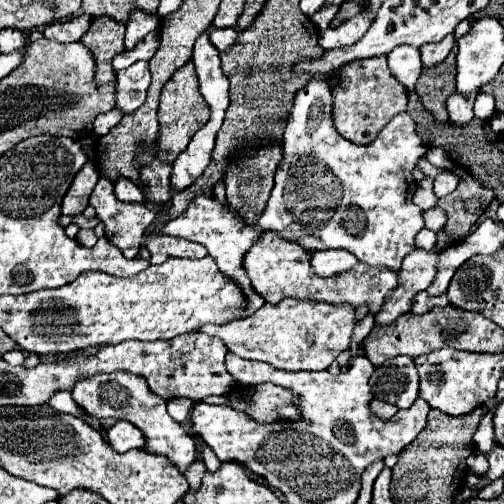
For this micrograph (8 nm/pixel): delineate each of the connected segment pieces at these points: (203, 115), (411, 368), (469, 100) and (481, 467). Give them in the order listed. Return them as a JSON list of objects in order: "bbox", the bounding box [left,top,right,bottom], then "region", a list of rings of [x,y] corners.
[{"bbox":[158,61,210,163],"region":[[[188,61],[184,67],[180,67],[172,79],[164,85],[162,95],[160,95],[160,107],[158,107],[158,121],[160,121],[160,151],[162,159],[166,163],[172,163],[190,143],[194,133],[210,119],[210,109],[204,101],[204,97],[198,91],[198,77],[194,71],[194,63]]]},{"bbox":[370,355,418,409],"region":[[[404,355],[388,359],[388,363],[374,369],[370,387],[376,399],[392,403],[398,409],[408,409],[418,397],[418,371],[414,361]]]},{"bbox":[448,95,476,127],"region":[[[452,95],[452,99],[448,99],[448,115],[450,115],[450,123],[456,127],[464,127],[466,123],[470,123],[474,119],[472,113],[472,105],[474,105],[476,95]]]},{"bbox":[468,451,488,475],"region":[[[478,451],[472,453],[472,455],[468,457],[468,469],[470,469],[472,473],[484,475],[484,471],[488,471],[488,459],[486,459],[486,455],[480,455]]]}]

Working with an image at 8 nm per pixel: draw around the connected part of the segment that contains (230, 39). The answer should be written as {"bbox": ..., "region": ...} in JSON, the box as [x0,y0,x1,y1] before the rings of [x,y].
{"bbox":[210,27,238,51],"region":[[[216,27],[210,29],[210,41],[214,47],[218,47],[218,51],[228,51],[234,45],[236,37],[238,37],[236,29],[216,29]]]}

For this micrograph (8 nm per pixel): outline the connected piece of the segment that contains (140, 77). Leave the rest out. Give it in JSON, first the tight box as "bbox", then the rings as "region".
{"bbox":[114,61,150,113],"region":[[[136,61],[128,69],[116,75],[116,105],[114,109],[122,113],[132,113],[136,111],[144,99],[146,91],[150,87],[150,71],[148,71],[148,61]]]}

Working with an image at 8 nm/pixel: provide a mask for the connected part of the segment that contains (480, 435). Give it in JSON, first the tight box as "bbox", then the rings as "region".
{"bbox":[472,409,498,453],"region":[[[491,409],[488,415],[484,415],[484,419],[482,419],[478,431],[476,431],[474,437],[472,437],[472,439],[474,439],[474,445],[476,445],[476,449],[478,449],[480,453],[488,453],[488,451],[492,451],[494,447],[498,447],[492,425],[493,415],[494,409]]]}

